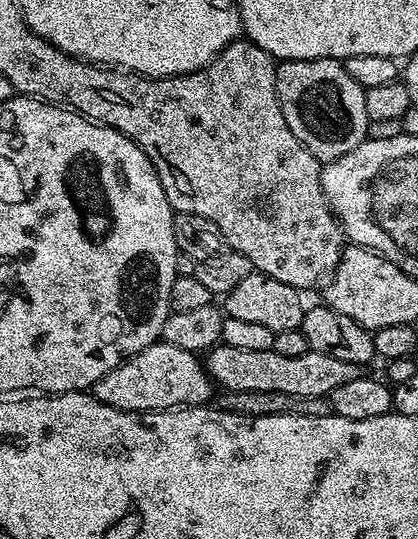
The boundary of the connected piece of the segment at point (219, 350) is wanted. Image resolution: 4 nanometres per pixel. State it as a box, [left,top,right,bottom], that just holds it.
[205,343,361,398]

